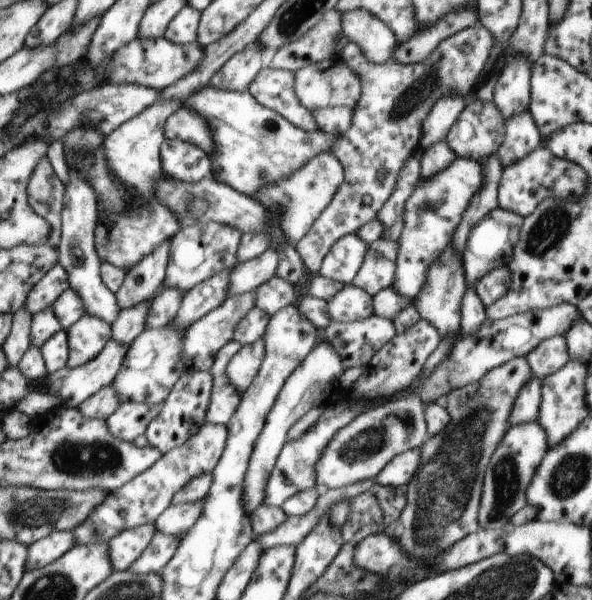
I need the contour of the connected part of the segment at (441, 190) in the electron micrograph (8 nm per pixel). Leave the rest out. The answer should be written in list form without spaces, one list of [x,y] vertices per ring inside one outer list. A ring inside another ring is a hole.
[[[456,156],[449,167],[431,175],[429,179],[419,179],[413,195],[407,199],[403,213],[403,231],[399,237],[395,277],[391,287],[395,295],[413,301],[421,291],[429,263],[433,263],[443,249],[452,241],[453,235],[469,207],[471,197],[483,185],[483,167],[476,160]]]

